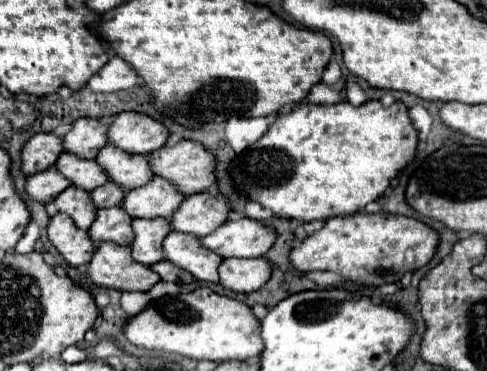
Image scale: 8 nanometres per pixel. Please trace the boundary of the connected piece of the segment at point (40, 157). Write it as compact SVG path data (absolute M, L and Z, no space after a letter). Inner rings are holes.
M36 134L22 150L22 170L32 176L50 168L64 152L62 138L56 134Z

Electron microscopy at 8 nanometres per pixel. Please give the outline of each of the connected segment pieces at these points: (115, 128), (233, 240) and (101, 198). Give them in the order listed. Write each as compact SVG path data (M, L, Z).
M122 112L110 124L108 142L130 154L150 154L162 148L168 136L170 132L162 122L140 112Z
M250 218L228 220L218 230L202 238L202 244L222 258L258 258L264 256L274 246L274 242L274 228L268 228L262 222Z
M106 182L104 186L92 190L90 196L98 208L110 208L110 206L120 206L126 192L116 182Z

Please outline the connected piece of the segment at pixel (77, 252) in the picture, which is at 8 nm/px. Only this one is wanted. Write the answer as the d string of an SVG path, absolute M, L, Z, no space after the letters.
M62 212L52 216L48 224L48 238L60 250L64 260L76 268L88 264L92 260L92 254L96 252L96 244L92 242L88 232L76 228L74 220Z

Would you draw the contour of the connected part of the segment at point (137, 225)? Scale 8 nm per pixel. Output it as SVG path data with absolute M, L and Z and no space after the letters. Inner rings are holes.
M144 218L134 220L134 242L132 242L132 256L144 266L152 266L160 260L164 260L162 242L170 234L170 220L168 218Z

